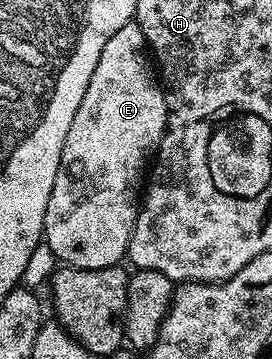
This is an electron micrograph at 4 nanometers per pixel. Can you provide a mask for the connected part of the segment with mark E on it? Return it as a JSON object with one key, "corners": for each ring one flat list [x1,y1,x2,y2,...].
{"corners":[[135,21,122,25,102,48,102,57,98,57,90,85,86,85,86,94,82,96,82,105,78,105,78,113,74,113,74,121,70,121,70,133,66,133,66,145,62,145,58,177,54,177,54,189,50,189,50,201,46,205,42,236,57,260,69,267,115,267,128,254,146,172,160,146,168,120,164,88,154,74,145,47,144,34]]}

